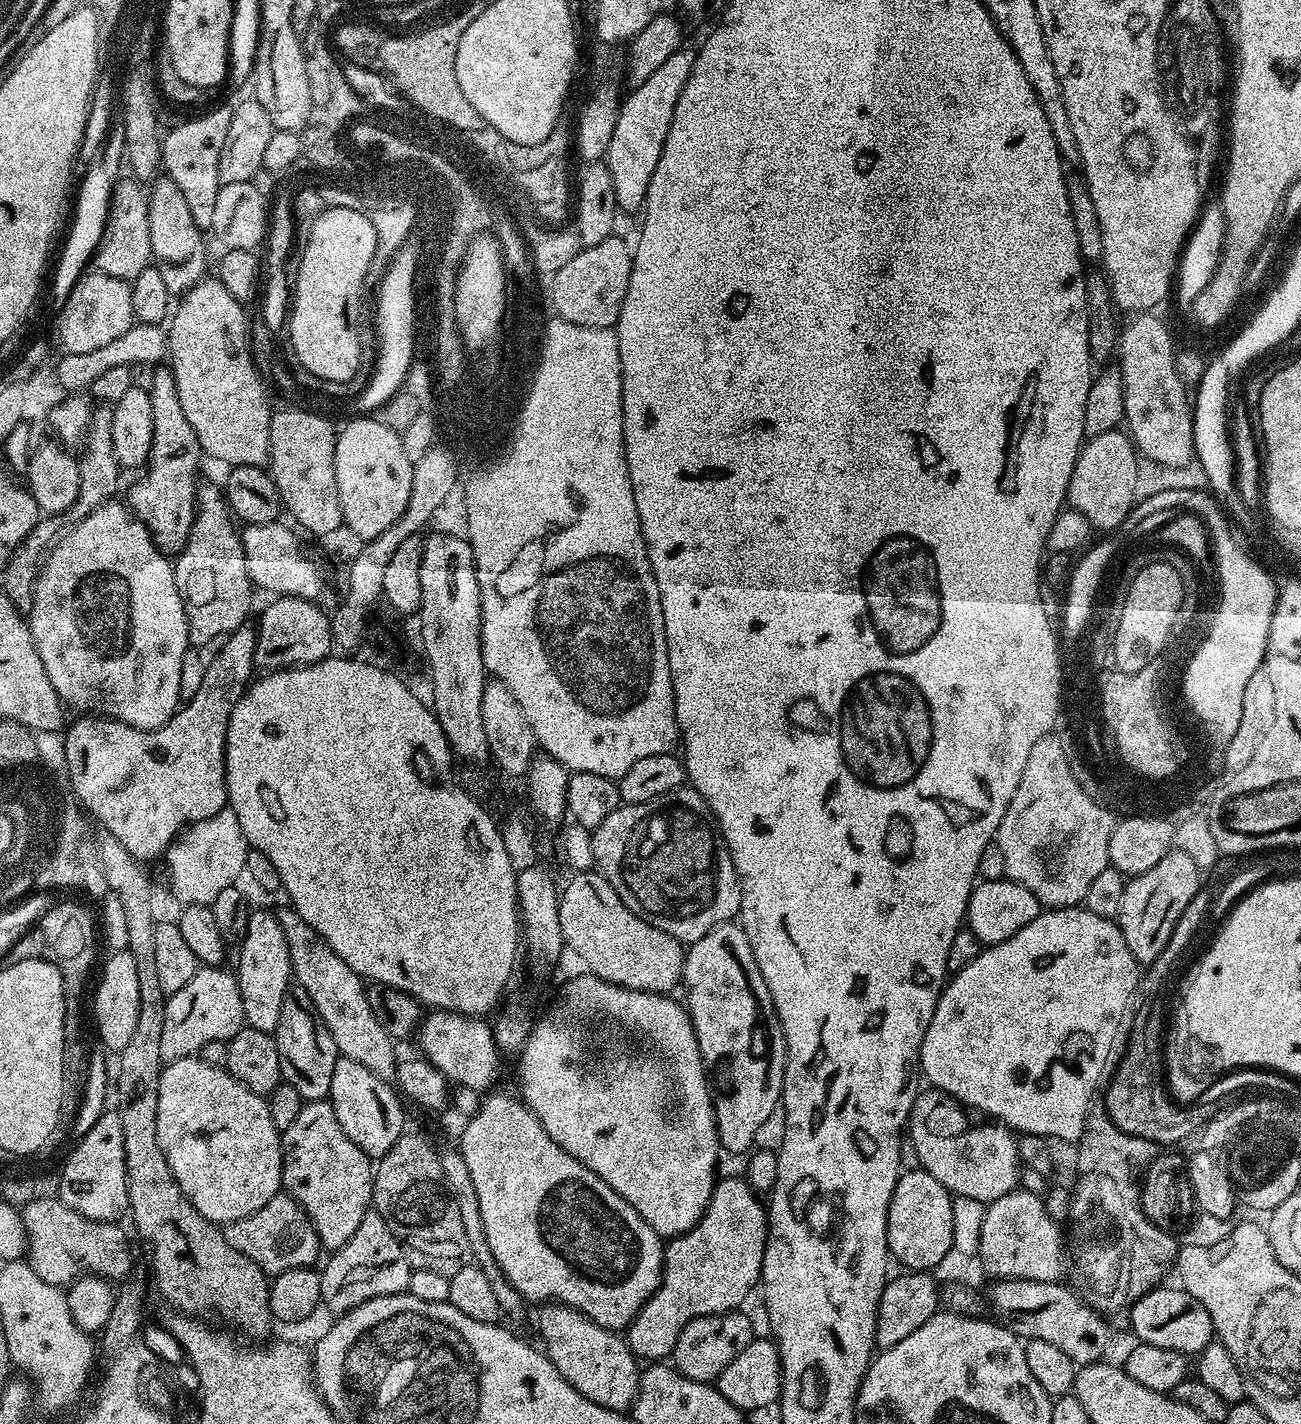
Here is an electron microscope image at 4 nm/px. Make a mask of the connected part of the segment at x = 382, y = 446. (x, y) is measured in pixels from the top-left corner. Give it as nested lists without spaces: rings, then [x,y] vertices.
[[[380,418],[349,419],[339,429],[337,452],[334,454],[343,527],[360,536],[361,541],[366,541],[382,534],[386,526],[394,526],[402,510],[406,510],[406,502],[410,502],[412,466],[402,448],[401,433],[384,425]]]

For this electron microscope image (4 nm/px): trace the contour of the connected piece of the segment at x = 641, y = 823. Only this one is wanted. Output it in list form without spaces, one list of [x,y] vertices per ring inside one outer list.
[[[692,787],[678,788],[650,802],[621,803],[591,835],[595,867],[608,879],[610,886],[618,890],[618,898],[622,898],[638,918],[650,922],[650,926],[658,926],[658,930],[666,930],[666,934],[681,944],[698,942],[702,934],[739,917],[740,879],[736,877],[728,847],[720,837],[706,802]]]

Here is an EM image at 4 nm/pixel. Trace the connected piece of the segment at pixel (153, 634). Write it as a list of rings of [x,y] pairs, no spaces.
[[[104,503],[86,518],[73,523],[52,544],[46,559],[43,561],[39,576],[36,577],[36,589],[34,590],[34,602],[31,612],[27,613],[28,627],[32,630],[34,646],[38,650],[38,658],[42,658],[42,666],[46,666],[46,674],[54,686],[54,690],[60,695],[65,705],[73,704],[84,714],[95,714],[110,720],[117,720],[123,724],[129,724],[135,728],[141,728],[149,732],[160,728],[181,707],[180,683],[182,682],[182,658],[190,650],[188,638],[188,623],[186,622],[186,610],[182,598],[178,594],[176,585],[176,569],[173,561],[158,550],[158,546],[152,540],[152,535],[146,530],[146,526],[132,513],[127,503]]]

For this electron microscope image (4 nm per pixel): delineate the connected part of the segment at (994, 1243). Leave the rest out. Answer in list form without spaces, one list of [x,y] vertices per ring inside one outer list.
[[[1018,1186],[1010,1194],[992,1201],[984,1210],[982,1218],[982,1238],[978,1261],[996,1280],[1033,1280],[1034,1282],[1056,1282],[1065,1275],[1064,1240],[1060,1237],[1061,1225],[1047,1212],[1045,1201],[1038,1194],[1028,1193]]]

